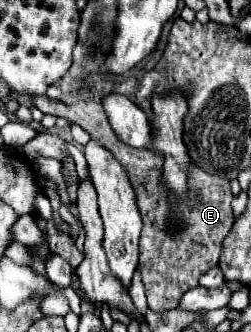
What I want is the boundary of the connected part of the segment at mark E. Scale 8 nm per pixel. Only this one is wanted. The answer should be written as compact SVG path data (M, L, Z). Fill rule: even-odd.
M31 96L35 106L43 114L65 116L67 120L83 126L93 140L105 146L127 170L131 186L137 196L137 206L143 218L143 232L139 242L139 272L145 284L147 302L153 312L165 312L177 308L181 294L199 284L199 278L219 262L219 250L223 238L229 234L235 218L231 210L231 180L225 176L213 176L201 168L189 168L189 188L195 200L183 202L161 188L161 154L153 150L137 150L121 144L113 134L107 116L97 102L63 104L47 96Z

